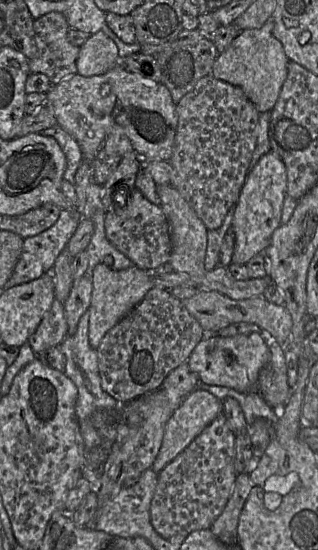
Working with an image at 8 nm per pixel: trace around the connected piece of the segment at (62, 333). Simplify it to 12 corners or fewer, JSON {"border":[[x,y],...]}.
{"border":[[56,298],[27,343],[35,354],[68,336],[64,303]]}

